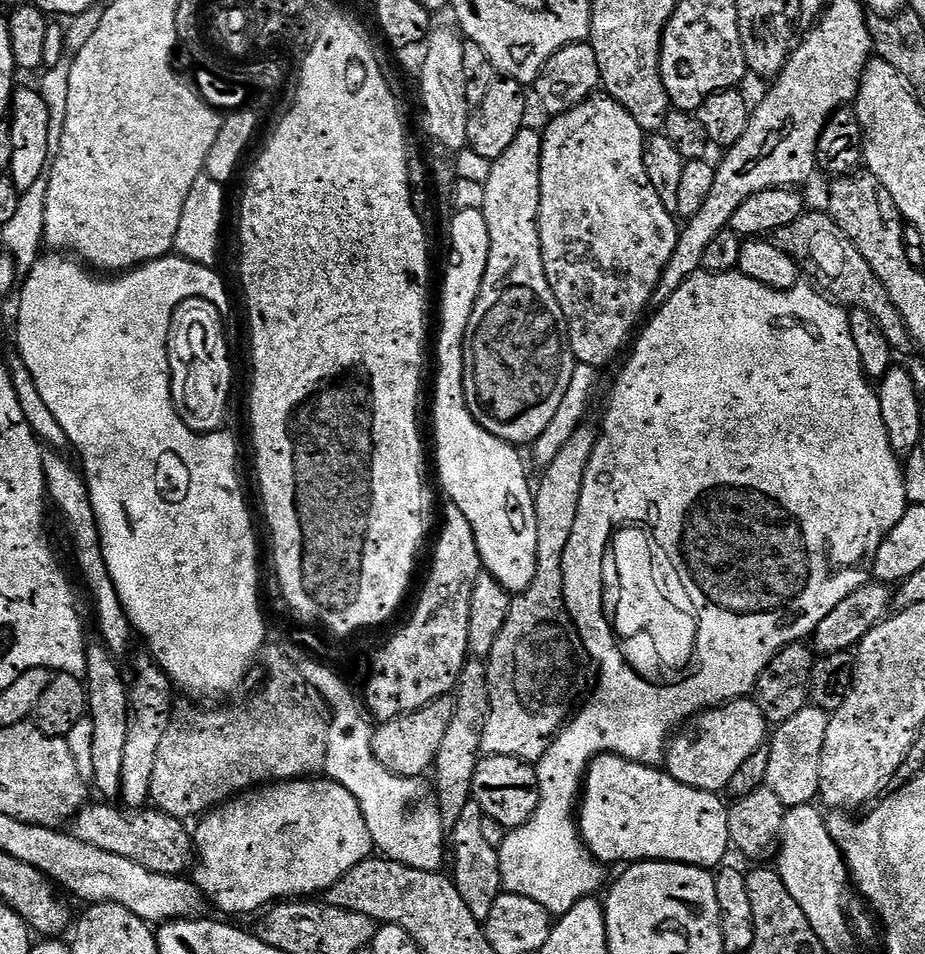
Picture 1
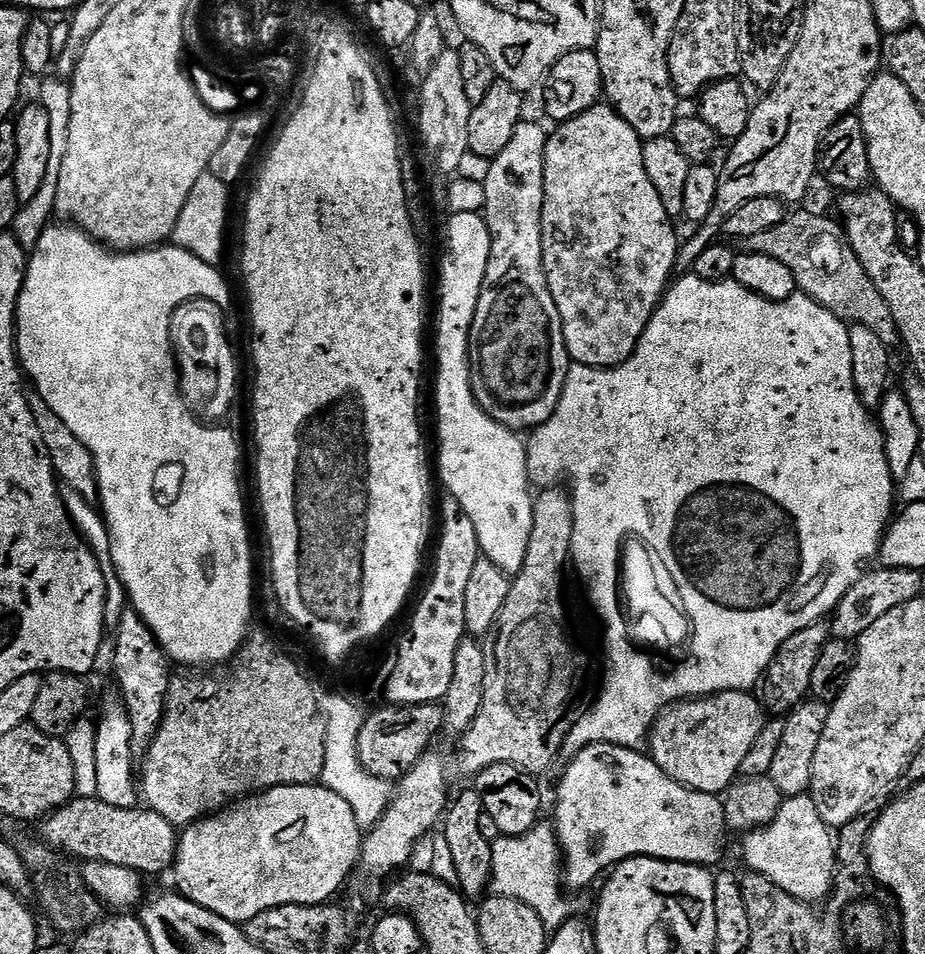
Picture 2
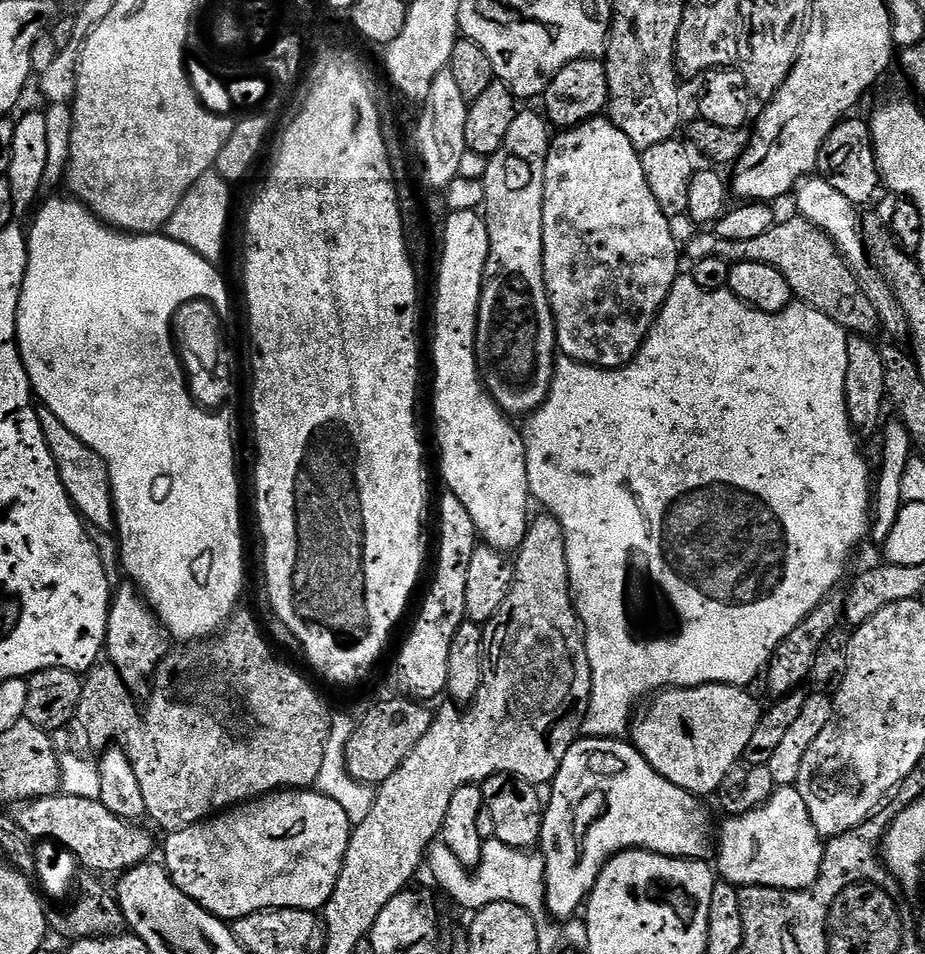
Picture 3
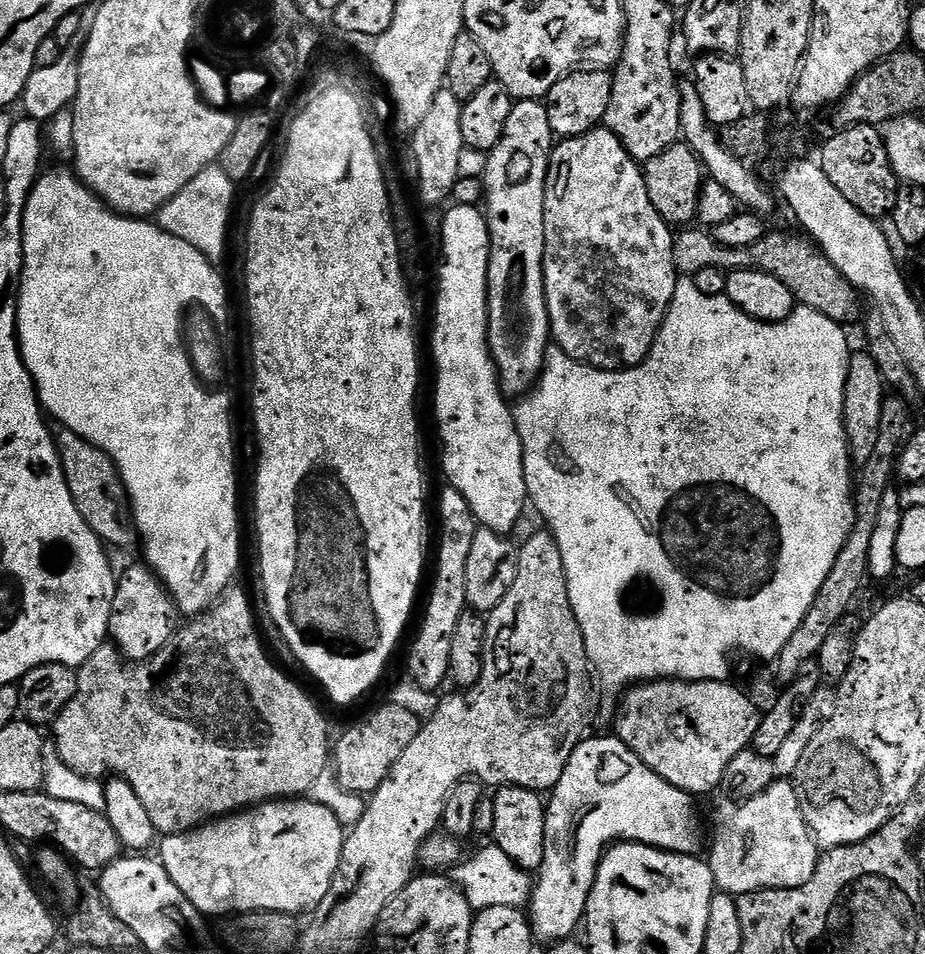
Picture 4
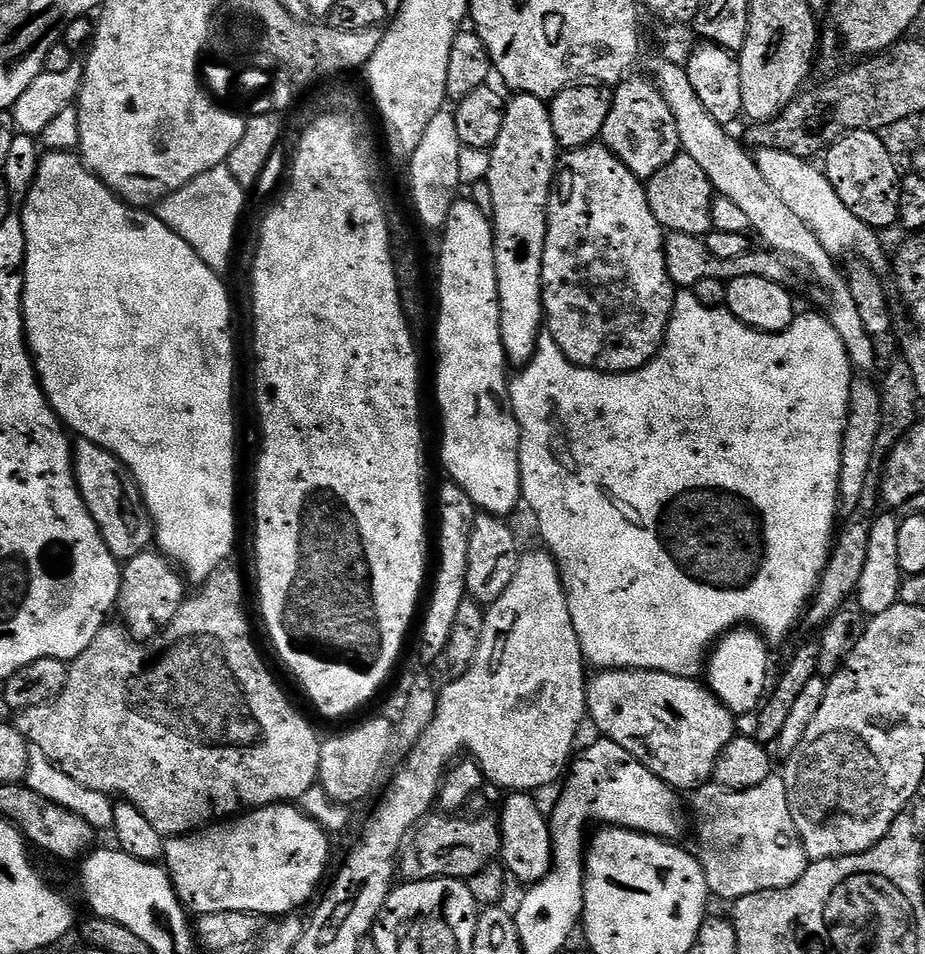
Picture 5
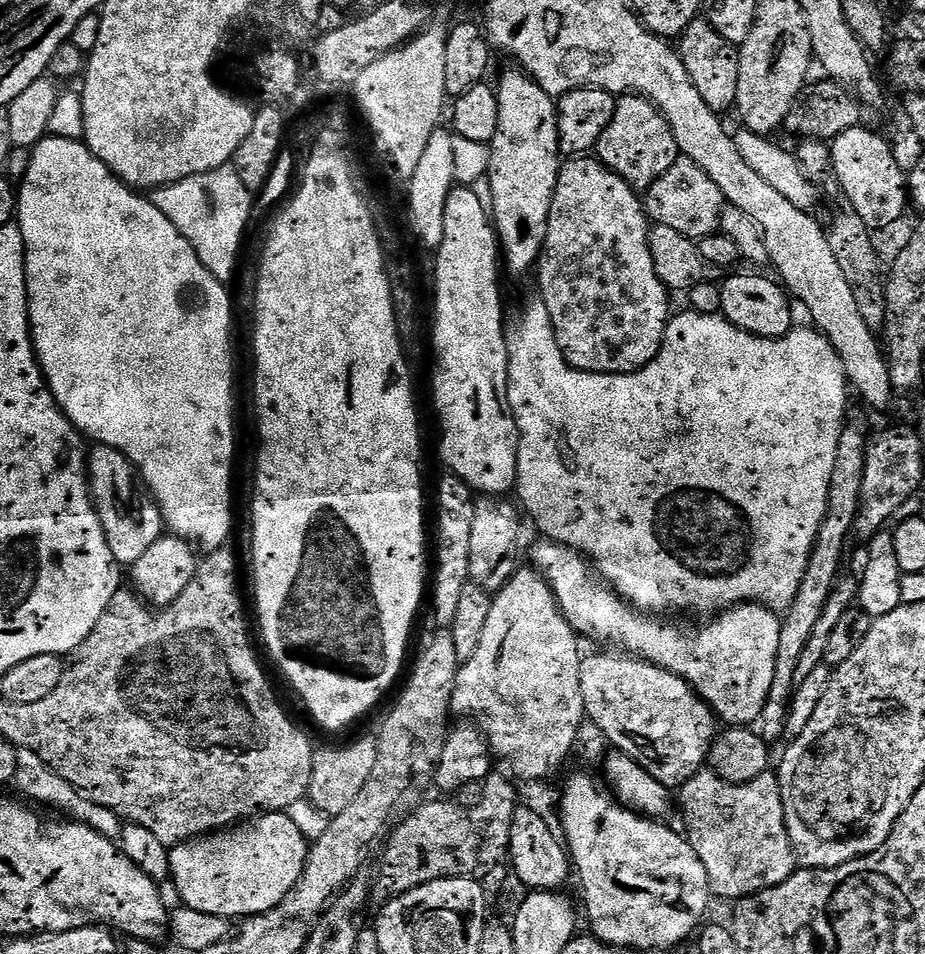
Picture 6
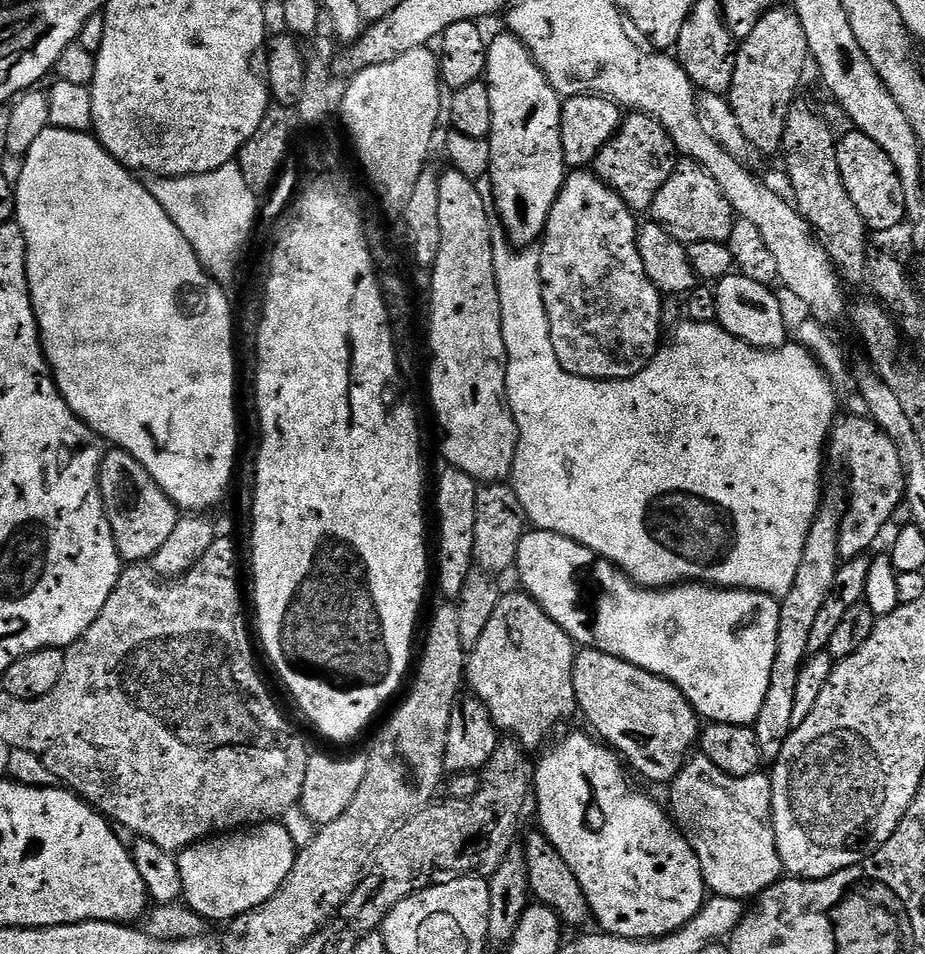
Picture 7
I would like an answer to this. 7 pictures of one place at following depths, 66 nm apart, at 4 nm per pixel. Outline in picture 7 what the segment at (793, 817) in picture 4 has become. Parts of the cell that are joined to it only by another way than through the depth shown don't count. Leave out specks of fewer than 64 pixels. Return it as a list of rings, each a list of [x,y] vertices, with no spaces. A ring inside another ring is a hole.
[[[696,754],[685,759],[684,769],[673,778],[670,791],[670,812],[674,823],[694,850],[704,875],[704,887],[709,893],[748,902],[781,879],[780,847],[776,844],[776,835],[772,829],[771,775],[758,771],[749,776],[734,778],[718,770],[710,758]]]

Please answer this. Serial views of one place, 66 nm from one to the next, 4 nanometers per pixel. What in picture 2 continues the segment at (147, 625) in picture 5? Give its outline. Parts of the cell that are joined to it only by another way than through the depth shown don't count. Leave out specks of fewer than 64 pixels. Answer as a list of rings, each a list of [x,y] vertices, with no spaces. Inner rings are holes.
[[[126,610],[122,614],[121,621],[118,622],[114,631],[114,637],[116,637],[116,645],[112,648],[112,668],[116,671],[117,682],[120,683],[118,695],[124,700],[130,718],[132,747],[136,750],[144,750],[147,749],[149,742],[154,739],[160,728],[160,723],[164,720],[164,707],[168,701],[168,689],[173,687],[174,684],[174,680],[172,680],[173,665],[164,652],[164,647],[156,641],[156,636],[150,630],[150,626],[146,626],[144,619],[134,611]]]

